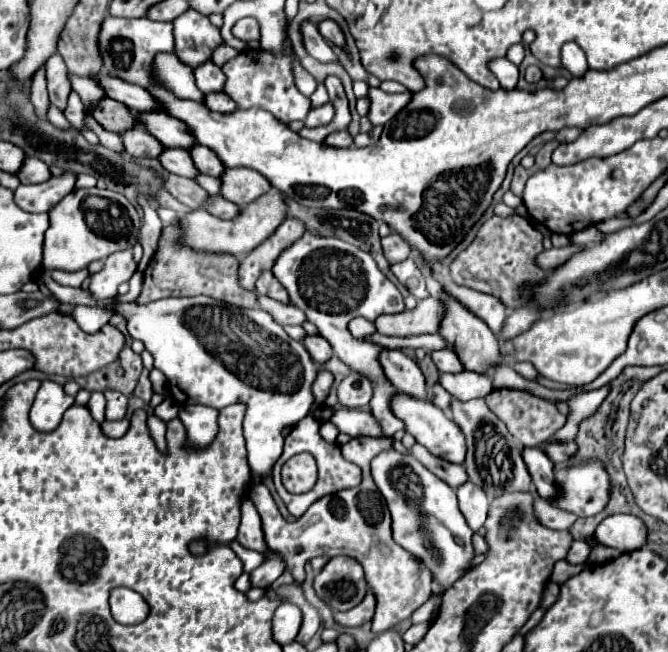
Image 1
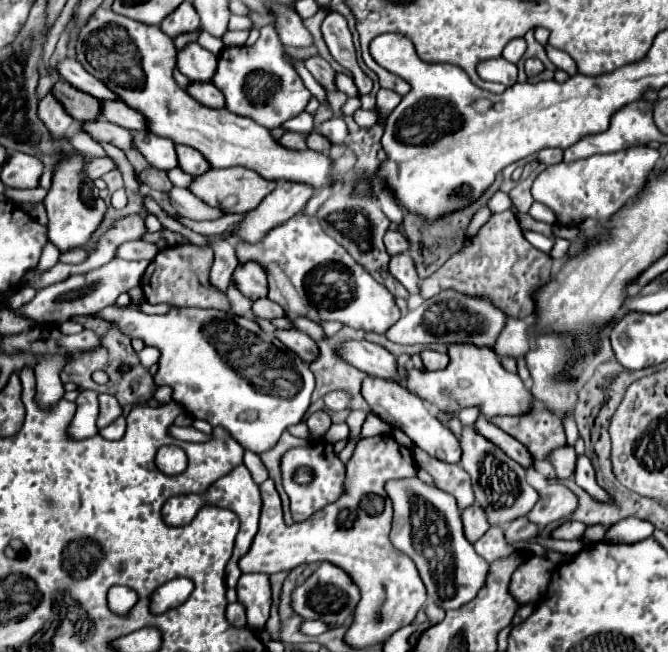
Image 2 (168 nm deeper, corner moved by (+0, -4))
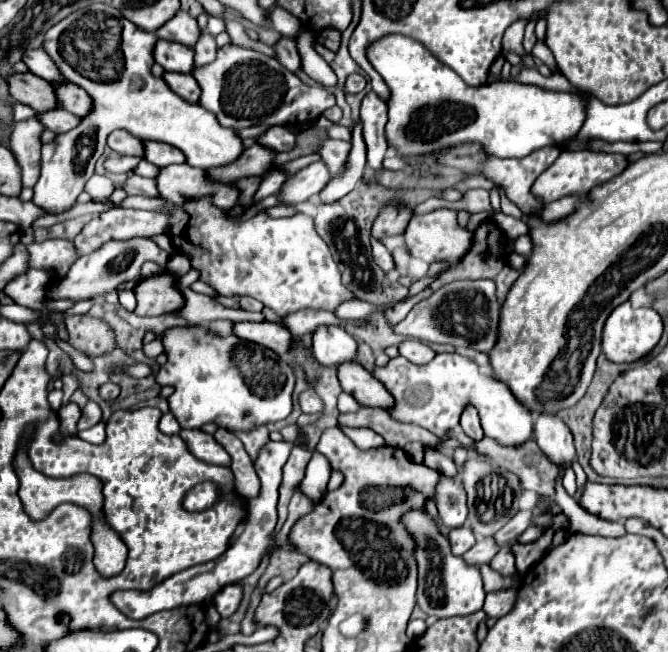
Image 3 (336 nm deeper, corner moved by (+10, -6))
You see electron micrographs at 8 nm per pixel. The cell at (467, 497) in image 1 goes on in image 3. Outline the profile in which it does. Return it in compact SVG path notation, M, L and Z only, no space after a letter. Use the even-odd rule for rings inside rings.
M461 526L449 532L449 542L451 542L451 552L455 556L463 556L475 544L475 536L473 532L469 532L469 526Z

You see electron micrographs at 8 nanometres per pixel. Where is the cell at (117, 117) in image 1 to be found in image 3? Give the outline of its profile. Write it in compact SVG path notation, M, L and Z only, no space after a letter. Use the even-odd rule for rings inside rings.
M13 72L7 84L9 84L11 98L15 102L31 106L35 112L47 112L57 108L57 98L55 98L51 82L41 80L39 76L33 76L31 72L25 72L25 74Z

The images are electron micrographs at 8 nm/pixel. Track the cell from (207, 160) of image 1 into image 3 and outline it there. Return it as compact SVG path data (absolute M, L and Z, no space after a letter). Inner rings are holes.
M147 140L147 142L143 142L143 148L145 148L145 160L159 166L159 168L185 162L185 156L181 156L181 150L175 146L169 146L165 142Z

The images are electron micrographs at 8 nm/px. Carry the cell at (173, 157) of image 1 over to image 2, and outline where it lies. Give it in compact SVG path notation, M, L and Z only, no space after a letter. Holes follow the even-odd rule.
M135 132L135 146L153 168L167 172L179 166L175 144L169 138L159 138L151 132Z

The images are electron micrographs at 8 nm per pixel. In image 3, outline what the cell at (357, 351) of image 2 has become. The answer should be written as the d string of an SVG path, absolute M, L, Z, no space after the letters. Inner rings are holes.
M317 326L313 330L313 354L323 366L337 366L341 360L353 360L357 342L341 326Z

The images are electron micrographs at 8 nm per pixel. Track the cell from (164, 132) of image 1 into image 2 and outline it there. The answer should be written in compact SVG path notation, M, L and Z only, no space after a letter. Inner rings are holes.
M103 102L103 118L127 130L147 130L147 118L125 102Z

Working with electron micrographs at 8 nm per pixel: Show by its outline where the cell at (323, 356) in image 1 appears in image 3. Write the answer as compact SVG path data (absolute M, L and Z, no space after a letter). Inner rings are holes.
M235 322L233 334L241 340L261 344L277 354L287 354L291 344L291 334L275 322Z

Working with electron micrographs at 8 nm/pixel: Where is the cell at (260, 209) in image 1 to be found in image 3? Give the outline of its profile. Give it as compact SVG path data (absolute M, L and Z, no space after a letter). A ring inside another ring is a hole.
M323 160L313 162L309 166L305 166L303 170L299 170L295 176L287 178L287 182L283 184L281 192L279 192L279 200L281 204L299 204L305 202L309 196L319 194L327 182L329 182L329 168L325 166Z

